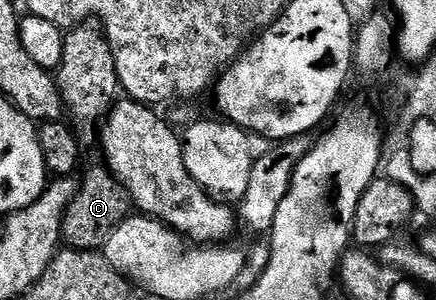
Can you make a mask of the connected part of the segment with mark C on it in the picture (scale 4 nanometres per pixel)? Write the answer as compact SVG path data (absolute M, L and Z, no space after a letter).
M99 164L84 176L83 182L81 178L78 183L75 196L63 217L62 241L72 250L102 251L109 236L132 210L133 203L127 189L115 179L106 165Z

